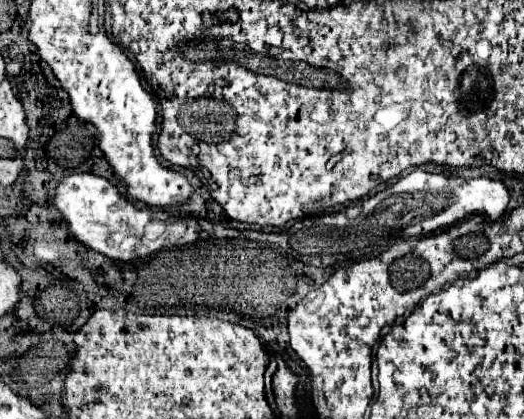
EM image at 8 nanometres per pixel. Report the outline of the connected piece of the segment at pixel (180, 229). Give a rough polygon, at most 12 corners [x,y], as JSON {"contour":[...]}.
{"contour":[[89,172],[61,180],[53,204],[71,234],[113,260],[193,242],[201,226],[147,236],[153,210]]}

